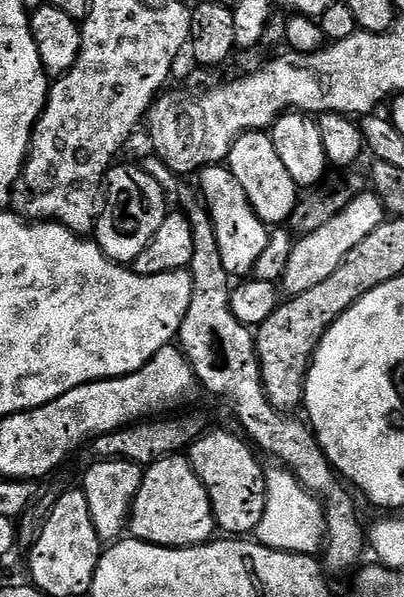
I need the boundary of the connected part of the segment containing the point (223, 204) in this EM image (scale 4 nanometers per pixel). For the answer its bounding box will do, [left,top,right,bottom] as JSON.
[197,166,271,277]

